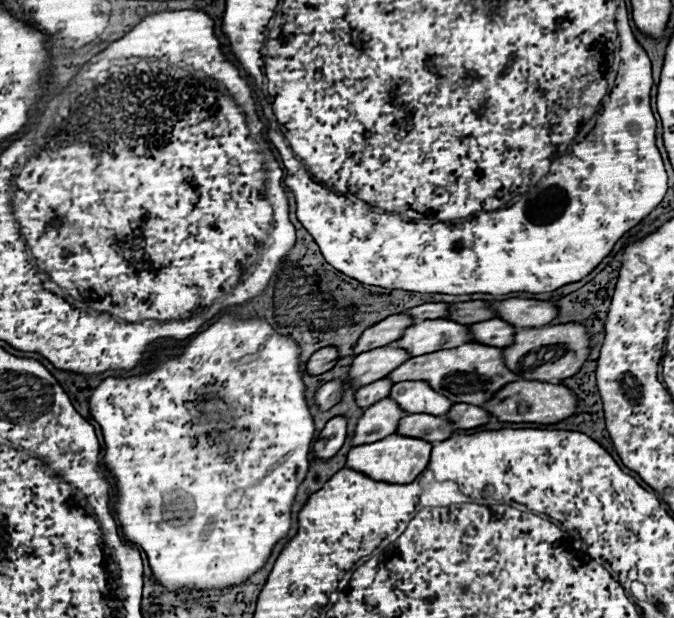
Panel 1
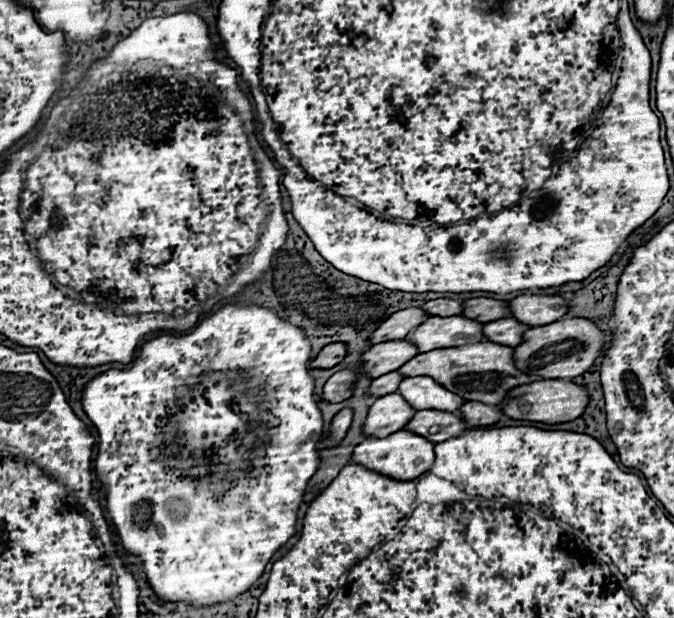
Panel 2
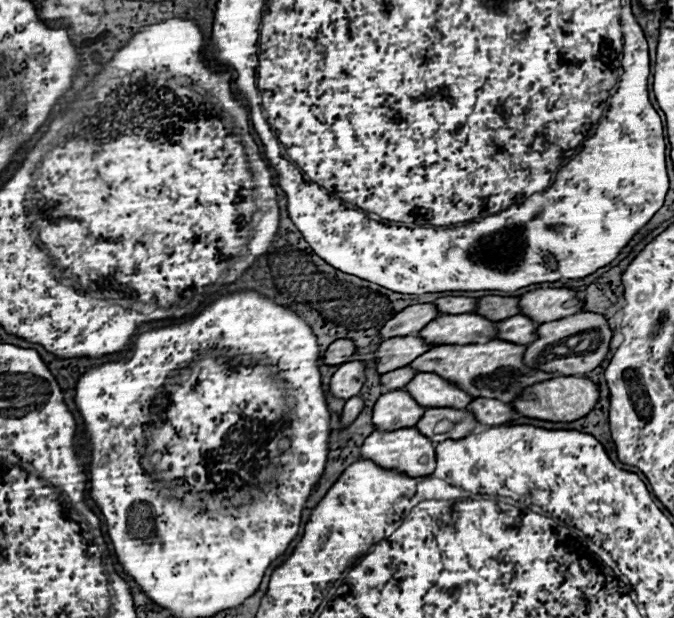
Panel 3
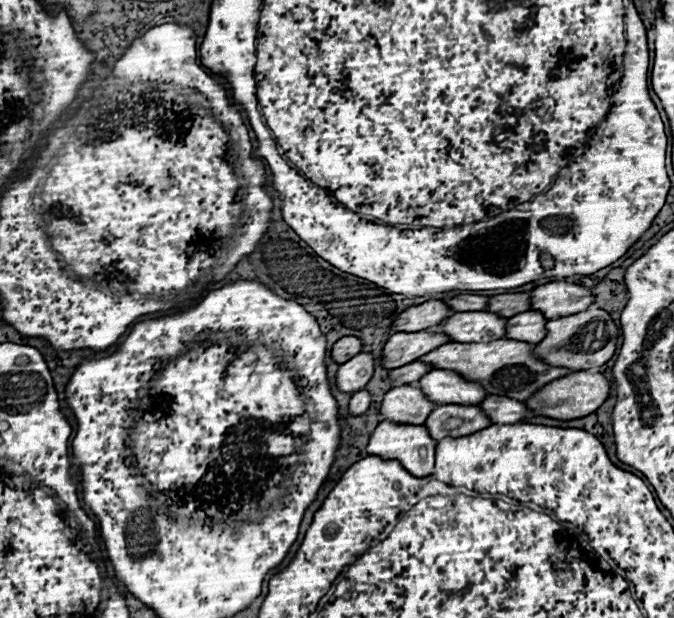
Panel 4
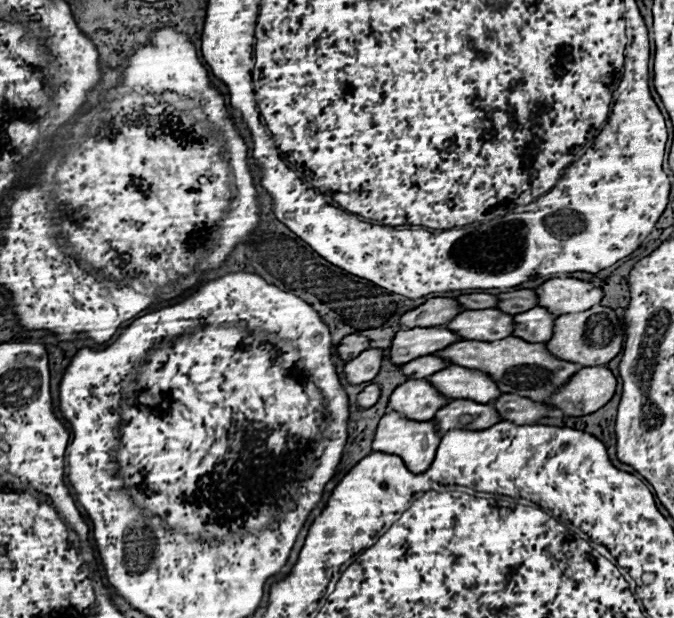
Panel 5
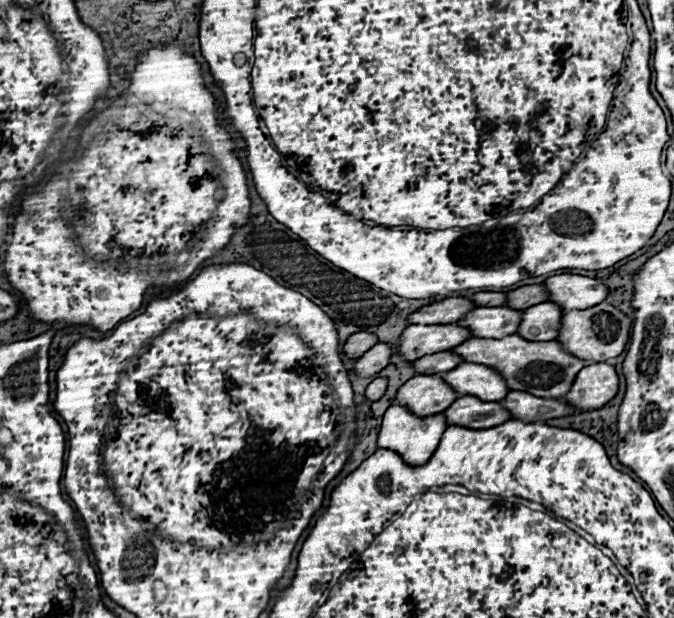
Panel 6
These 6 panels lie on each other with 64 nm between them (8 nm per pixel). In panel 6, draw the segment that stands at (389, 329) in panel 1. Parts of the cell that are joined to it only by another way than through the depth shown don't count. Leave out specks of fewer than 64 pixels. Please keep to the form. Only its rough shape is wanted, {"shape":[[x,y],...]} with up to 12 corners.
{"shape":[[444,298],[412,312],[408,324],[452,324],[474,304]]}

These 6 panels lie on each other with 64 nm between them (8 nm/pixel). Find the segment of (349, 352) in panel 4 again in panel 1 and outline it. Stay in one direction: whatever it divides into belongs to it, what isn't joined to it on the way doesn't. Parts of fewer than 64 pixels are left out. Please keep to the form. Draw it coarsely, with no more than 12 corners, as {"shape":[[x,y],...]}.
{"shape":[[320,348],[308,358],[306,372],[312,376],[334,368],[336,348]]}

